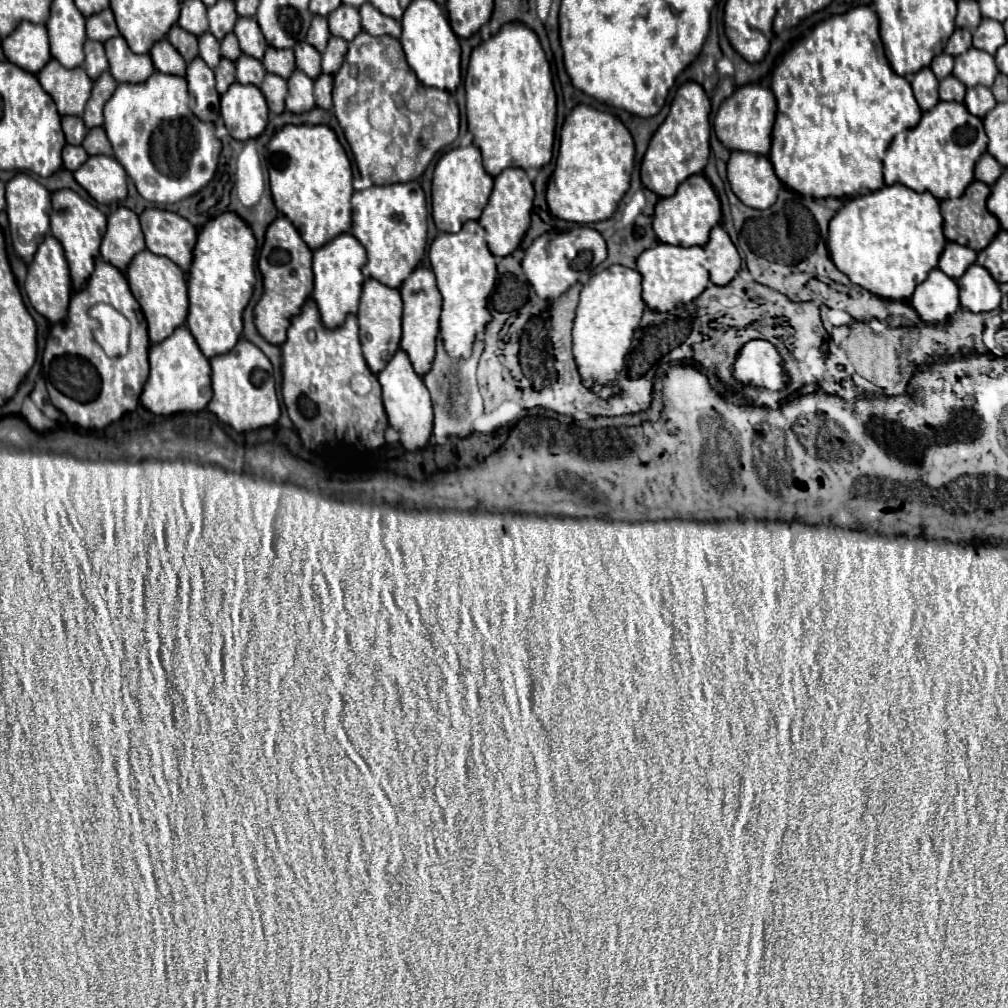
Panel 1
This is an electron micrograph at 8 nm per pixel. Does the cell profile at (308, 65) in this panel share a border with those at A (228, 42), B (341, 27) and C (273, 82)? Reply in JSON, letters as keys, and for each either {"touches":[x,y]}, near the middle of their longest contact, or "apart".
{"A":"apart","B":"apart","C":"apart"}

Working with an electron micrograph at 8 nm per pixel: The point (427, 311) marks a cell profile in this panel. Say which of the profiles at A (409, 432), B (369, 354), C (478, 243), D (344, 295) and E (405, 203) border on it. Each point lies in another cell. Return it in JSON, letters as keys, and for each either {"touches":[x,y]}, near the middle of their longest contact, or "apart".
{"A":{"touches":[410,362]},"B":{"touches":[401,317]},"C":{"touches":[441,299]},"D":"apart","E":{"touches":[409,275]}}

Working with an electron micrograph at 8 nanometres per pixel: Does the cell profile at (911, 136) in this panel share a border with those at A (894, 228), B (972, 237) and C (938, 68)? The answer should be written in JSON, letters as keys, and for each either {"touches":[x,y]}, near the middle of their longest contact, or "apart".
{"A":{"touches":[914,190]},"B":{"touches":[961,193]},"C":"apart"}

